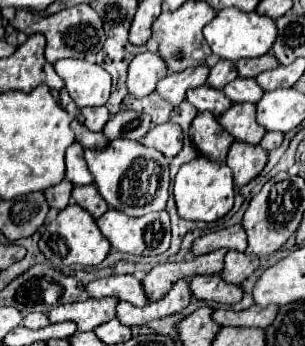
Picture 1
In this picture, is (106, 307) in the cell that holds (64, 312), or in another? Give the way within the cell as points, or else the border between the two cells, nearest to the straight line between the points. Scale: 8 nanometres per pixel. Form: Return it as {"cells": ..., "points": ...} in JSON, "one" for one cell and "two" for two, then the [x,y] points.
{"cells":"one","points":[[95,304]]}

